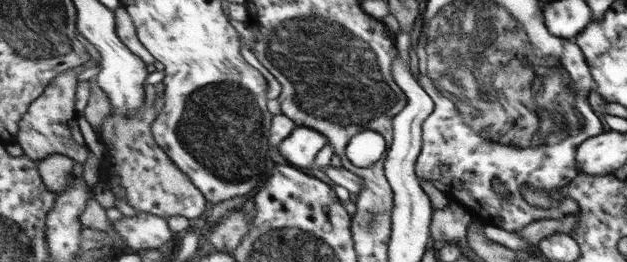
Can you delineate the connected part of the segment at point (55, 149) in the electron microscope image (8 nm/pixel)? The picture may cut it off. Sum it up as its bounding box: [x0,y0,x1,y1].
[16,65,91,163]

